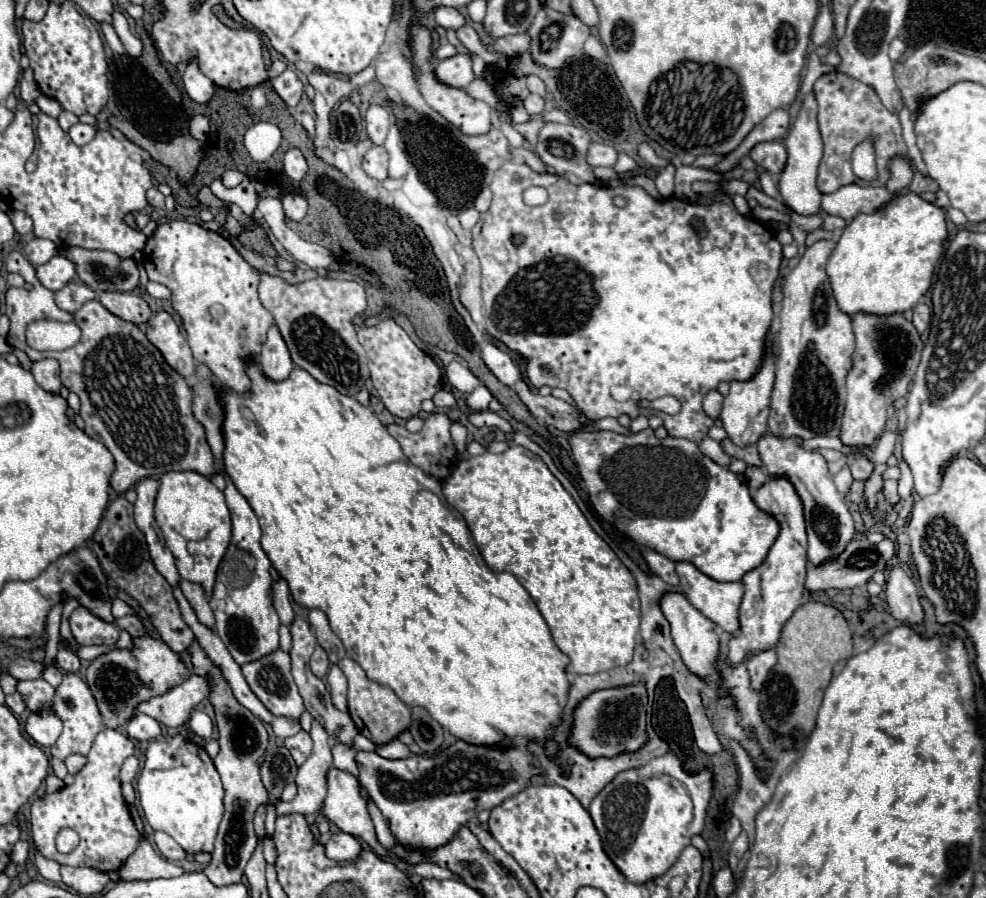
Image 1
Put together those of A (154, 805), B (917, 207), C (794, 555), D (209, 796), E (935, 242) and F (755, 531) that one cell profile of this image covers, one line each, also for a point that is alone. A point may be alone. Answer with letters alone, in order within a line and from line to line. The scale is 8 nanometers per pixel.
A D
B E
C
F

